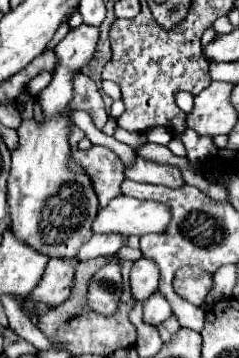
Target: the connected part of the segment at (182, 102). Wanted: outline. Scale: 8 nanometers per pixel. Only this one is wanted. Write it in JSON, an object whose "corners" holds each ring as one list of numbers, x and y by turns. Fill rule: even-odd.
{"corners":[[178,91,176,93,176,105,184,113,190,113,192,111,192,101,194,101,194,95,192,93,186,93,186,91]]}

